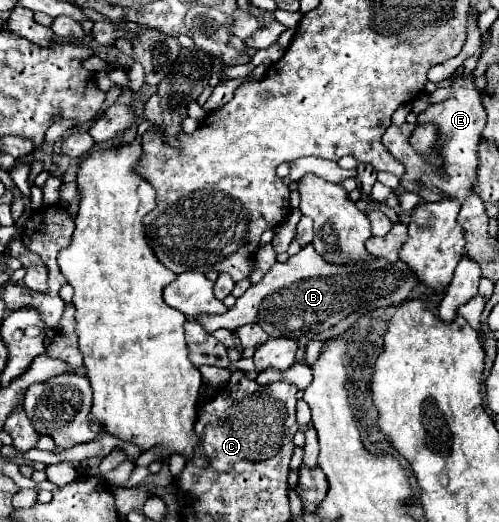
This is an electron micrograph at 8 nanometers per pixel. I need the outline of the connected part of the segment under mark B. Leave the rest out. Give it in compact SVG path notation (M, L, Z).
M313 243L305 245L297 255L289 257L285 263L275 263L259 285L251 285L231 307L221 315L201 313L193 317L207 333L217 329L237 329L241 325L257 323L269 337L289 337L293 341L311 339L339 321L343 321L349 313L361 309L381 309L381 307L397 307L407 301L411 289L419 285L411 267L405 261L389 263L381 257L373 257L369 261L353 261L353 263L329 263L315 249Z

